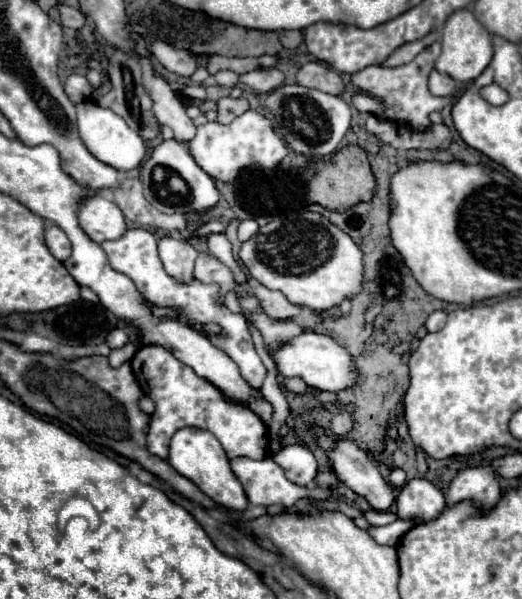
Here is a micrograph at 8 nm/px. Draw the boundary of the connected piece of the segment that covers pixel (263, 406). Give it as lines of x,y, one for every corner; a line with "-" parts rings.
262,399
262,401
252,401
248,407
250,407
264,423
268,423
268,419
270,419
270,415
272,415
272,405
270,405
266,399

